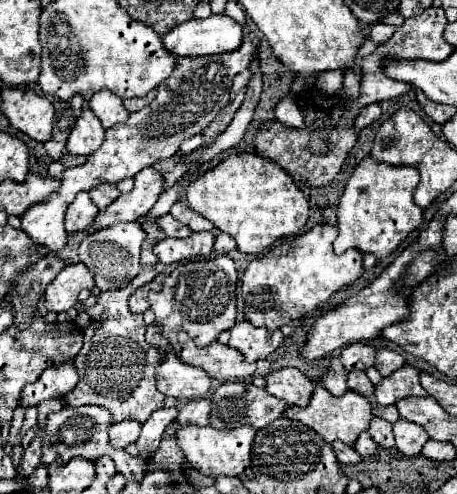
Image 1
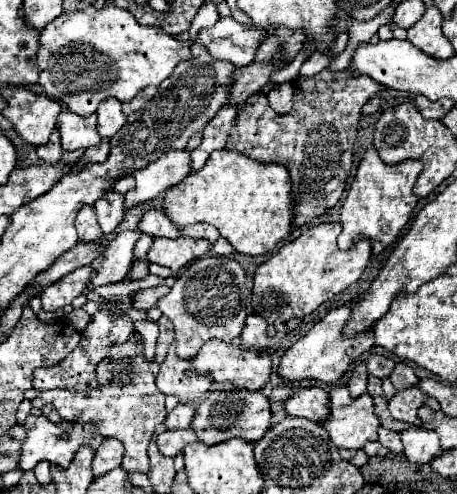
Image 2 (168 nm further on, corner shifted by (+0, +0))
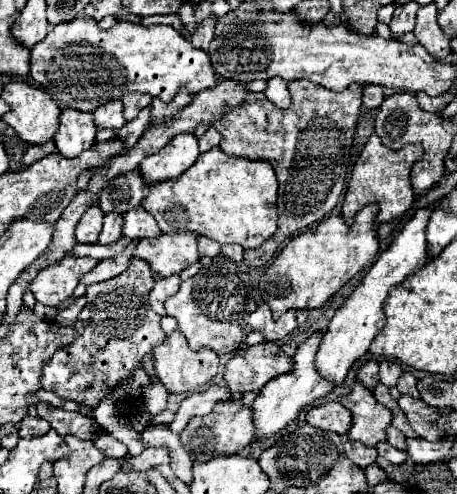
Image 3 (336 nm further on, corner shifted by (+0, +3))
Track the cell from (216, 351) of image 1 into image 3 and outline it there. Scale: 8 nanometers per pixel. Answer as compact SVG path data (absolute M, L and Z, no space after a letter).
M263 342L251 346L245 356L233 356L225 366L225 382L233 394L257 392L265 382L279 374L293 370L293 358L287 356L277 344Z

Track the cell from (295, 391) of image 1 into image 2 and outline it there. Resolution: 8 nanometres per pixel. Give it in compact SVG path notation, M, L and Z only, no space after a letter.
M301 387L283 403L283 407L291 417L321 421L321 417L329 413L329 395L319 387Z

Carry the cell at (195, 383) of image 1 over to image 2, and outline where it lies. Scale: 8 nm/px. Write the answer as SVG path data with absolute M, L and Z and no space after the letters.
M175 343L169 345L169 353L165 361L161 363L159 375L157 375L157 387L163 395L173 395L181 403L201 401L209 389L213 379L199 375L189 361L179 359L175 353Z

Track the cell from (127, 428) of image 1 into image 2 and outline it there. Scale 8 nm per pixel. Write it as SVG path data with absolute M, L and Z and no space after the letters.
M105 437L103 443L99 445L99 449L95 451L95 459L93 459L95 477L101 475L101 473L109 473L115 467L121 467L123 453L125 453L125 447L119 439Z

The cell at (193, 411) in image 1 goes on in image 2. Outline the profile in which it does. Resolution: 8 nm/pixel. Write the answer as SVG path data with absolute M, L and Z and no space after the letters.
M193 427L187 429L175 429L175 431L163 431L157 437L157 447L161 451L161 455L165 457L175 457L179 451L183 451L183 445L187 445L189 441L195 441L197 435L193 431Z

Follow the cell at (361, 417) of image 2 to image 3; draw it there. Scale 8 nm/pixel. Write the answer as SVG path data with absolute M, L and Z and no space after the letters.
M355 382L349 396L343 398L343 406L353 412L353 426L349 430L351 440L359 440L365 446L377 446L387 440L387 426L391 424L391 410L379 404L373 394Z

